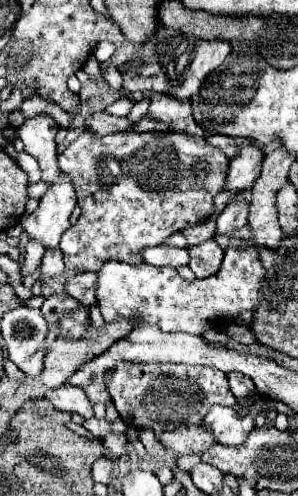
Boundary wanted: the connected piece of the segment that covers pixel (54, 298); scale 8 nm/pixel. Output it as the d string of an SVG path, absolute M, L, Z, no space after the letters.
M65 292L47 296L41 306L41 312L49 324L57 324L61 334L71 338L83 336L85 324L89 320L89 310Z

